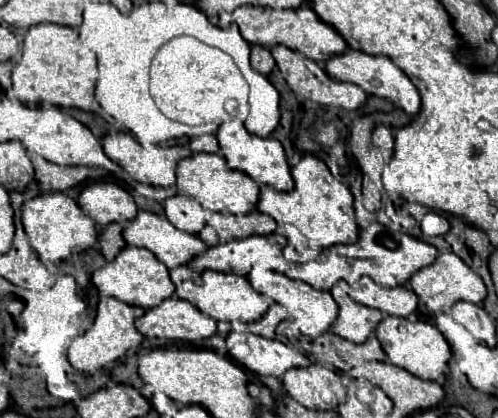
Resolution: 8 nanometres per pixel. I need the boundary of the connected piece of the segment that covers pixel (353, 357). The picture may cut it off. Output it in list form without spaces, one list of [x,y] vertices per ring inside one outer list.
[[[326,332],[314,344],[314,358],[332,370],[350,370],[364,360],[384,360],[384,352],[376,336],[354,344],[334,332]]]

